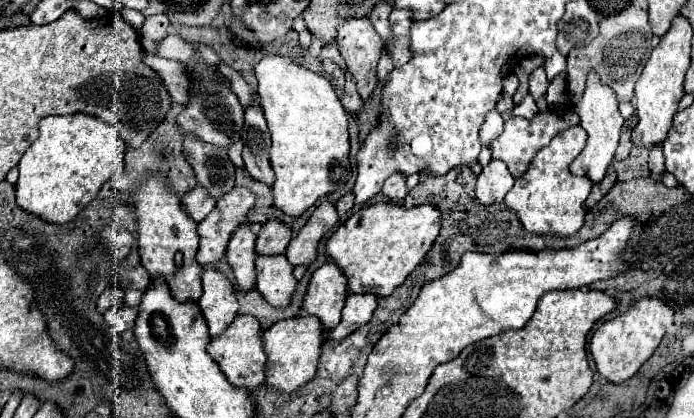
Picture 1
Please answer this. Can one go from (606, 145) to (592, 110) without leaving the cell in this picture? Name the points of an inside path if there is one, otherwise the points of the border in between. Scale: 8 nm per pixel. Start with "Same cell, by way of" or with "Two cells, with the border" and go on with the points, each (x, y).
Same cell, by way of (599, 126)

